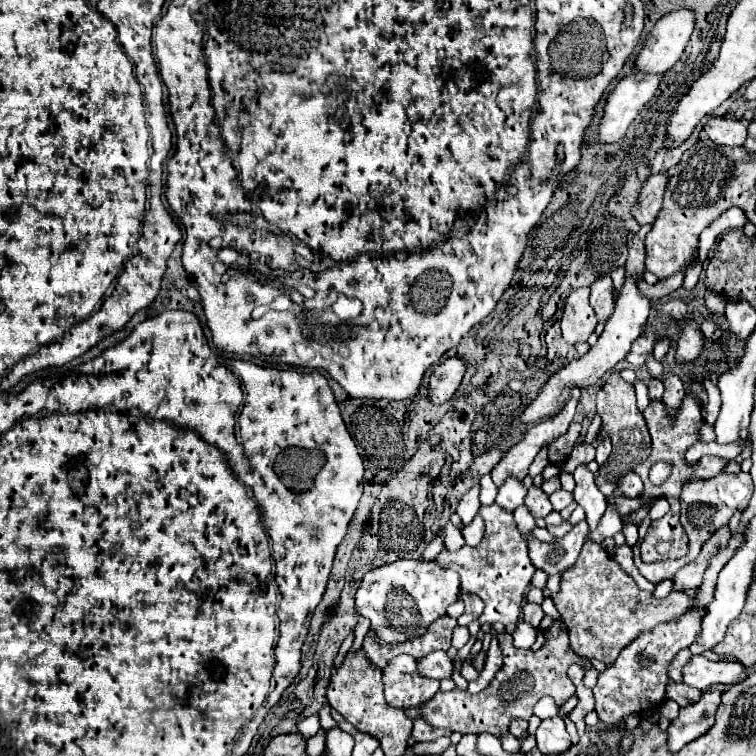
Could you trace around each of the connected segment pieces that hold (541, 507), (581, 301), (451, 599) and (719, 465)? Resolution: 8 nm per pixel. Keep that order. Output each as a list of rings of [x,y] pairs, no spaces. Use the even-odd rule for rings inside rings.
[[[532,486],[528,490],[528,494],[526,494],[526,506],[530,508],[530,514],[534,518],[546,518],[554,510],[552,504],[550,504],[550,500],[548,500],[548,496],[538,486]]]
[[[578,288],[566,300],[562,314],[562,336],[570,344],[586,342],[598,324],[598,318],[588,304],[588,296],[590,288]]]
[[[396,560],[364,574],[356,592],[356,610],[372,622],[380,644],[406,642],[424,634],[424,630],[446,614],[446,608],[458,600],[460,578],[458,572],[442,568],[426,560]]]
[[[702,456],[696,464],[696,472],[694,476],[696,478],[714,478],[716,474],[722,472],[722,468],[726,466],[728,460],[724,458],[716,458],[716,456]]]

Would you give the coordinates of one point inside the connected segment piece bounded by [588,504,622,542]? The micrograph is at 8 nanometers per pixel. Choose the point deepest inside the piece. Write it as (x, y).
(611, 522)

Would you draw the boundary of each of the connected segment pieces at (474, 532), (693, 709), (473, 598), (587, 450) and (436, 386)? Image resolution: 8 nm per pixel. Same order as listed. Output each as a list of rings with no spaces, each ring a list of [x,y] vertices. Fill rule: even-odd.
[[[456,513],[450,516],[450,521],[461,531],[466,545],[474,547],[481,542],[485,532],[485,523],[479,514],[468,525],[463,525]]]
[[[724,686],[708,688],[696,704],[680,708],[678,718],[668,726],[668,746],[672,752],[678,752],[684,744],[700,738],[708,728],[712,728],[722,692]]]
[[[462,594],[462,600],[466,604],[466,612],[458,618],[458,624],[460,626],[468,626],[472,620],[476,620],[480,614],[482,614],[482,600],[476,596],[476,594]]]
[[[580,442],[580,444],[572,450],[570,458],[562,464],[562,470],[574,472],[574,468],[576,468],[578,464],[588,464],[590,460],[594,460],[594,446],[592,446],[592,444],[586,444],[586,442]]]
[[[448,358],[446,362],[438,364],[428,382],[428,400],[432,404],[442,404],[450,400],[462,382],[464,370],[466,364],[460,358]]]

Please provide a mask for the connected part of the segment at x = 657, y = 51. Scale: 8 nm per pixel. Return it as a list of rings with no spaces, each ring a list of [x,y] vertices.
[[[676,10],[662,16],[646,36],[634,60],[634,74],[664,74],[682,56],[694,30],[694,12]]]

